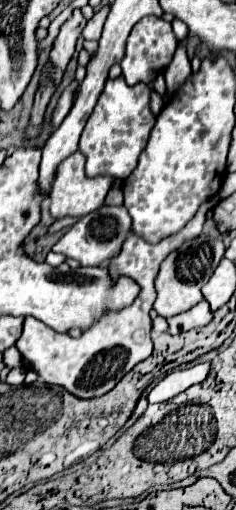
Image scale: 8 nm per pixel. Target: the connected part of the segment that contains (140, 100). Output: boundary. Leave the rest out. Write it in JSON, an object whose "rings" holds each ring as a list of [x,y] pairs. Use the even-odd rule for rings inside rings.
{"rings":[[[122,76],[108,80],[80,138],[80,152],[88,158],[86,176],[112,176],[116,180],[126,180],[136,168],[138,156],[148,142],[154,120],[156,118],[150,112],[150,88],[146,84],[136,84],[130,88]]]}

